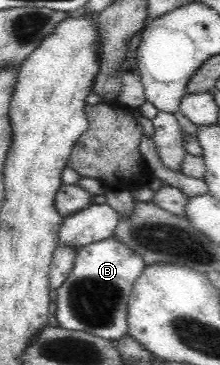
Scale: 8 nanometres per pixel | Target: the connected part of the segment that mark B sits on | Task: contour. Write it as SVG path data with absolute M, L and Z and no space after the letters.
M114 236L80 248L69 277L53 297L53 311L58 325L110 341L127 335L128 299L145 266L141 255L131 251Z

